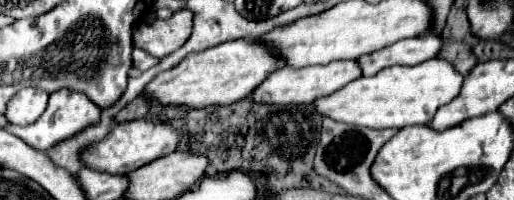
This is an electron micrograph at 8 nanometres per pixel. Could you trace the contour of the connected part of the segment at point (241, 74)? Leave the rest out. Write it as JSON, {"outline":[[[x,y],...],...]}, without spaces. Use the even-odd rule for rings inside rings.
{"outline":[[[235,39],[235,41],[225,41],[223,45],[215,45],[211,49],[205,49],[203,53],[189,53],[179,65],[159,73],[143,91],[143,97],[155,105],[185,105],[191,109],[199,107],[209,107],[209,105],[231,105],[239,99],[245,99],[251,95],[251,91],[273,71],[283,67],[283,61],[275,57],[269,49],[263,49],[263,45],[257,45],[251,39]]]}

